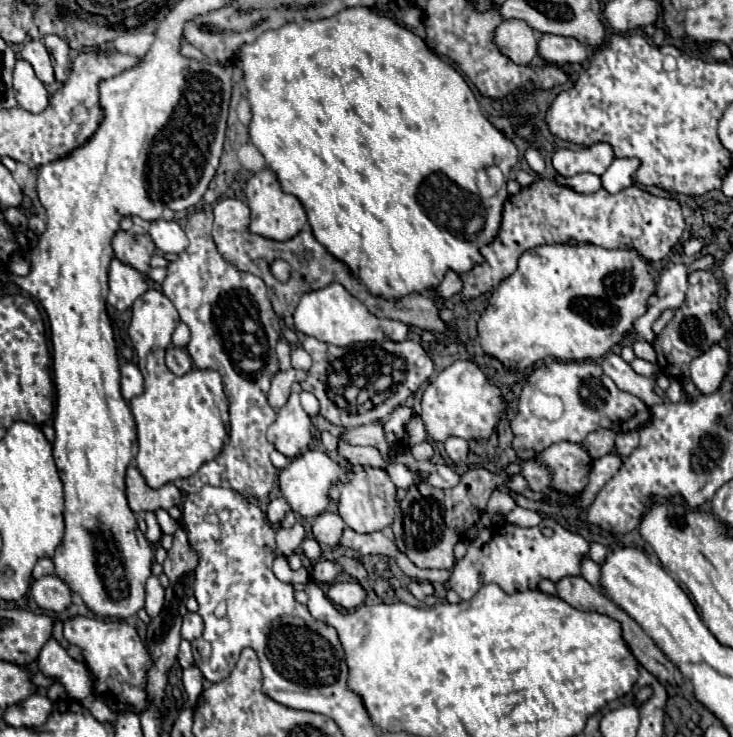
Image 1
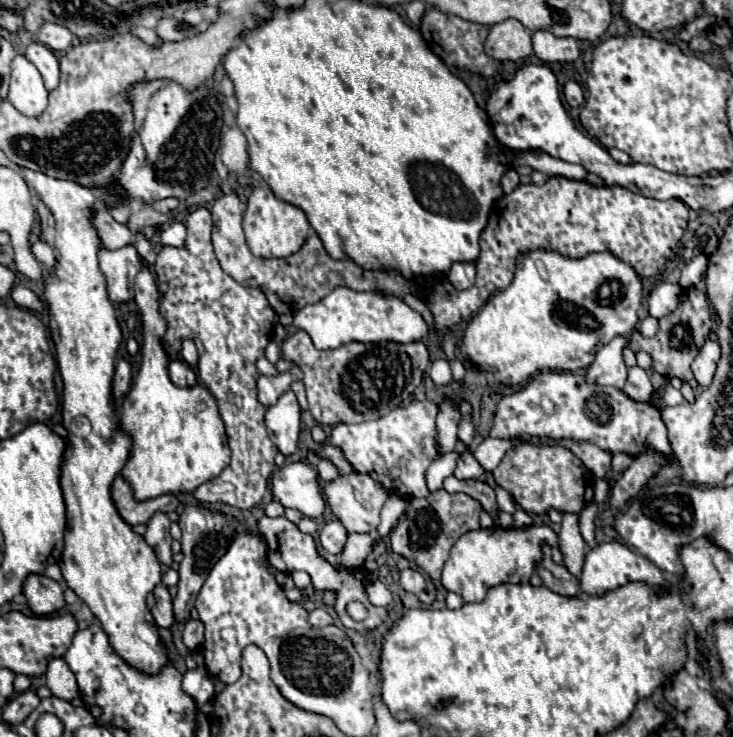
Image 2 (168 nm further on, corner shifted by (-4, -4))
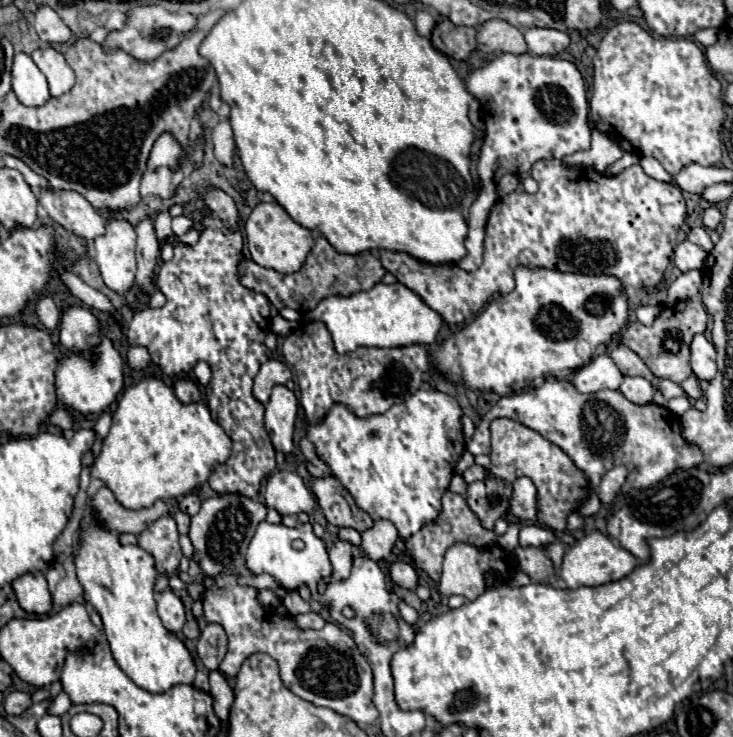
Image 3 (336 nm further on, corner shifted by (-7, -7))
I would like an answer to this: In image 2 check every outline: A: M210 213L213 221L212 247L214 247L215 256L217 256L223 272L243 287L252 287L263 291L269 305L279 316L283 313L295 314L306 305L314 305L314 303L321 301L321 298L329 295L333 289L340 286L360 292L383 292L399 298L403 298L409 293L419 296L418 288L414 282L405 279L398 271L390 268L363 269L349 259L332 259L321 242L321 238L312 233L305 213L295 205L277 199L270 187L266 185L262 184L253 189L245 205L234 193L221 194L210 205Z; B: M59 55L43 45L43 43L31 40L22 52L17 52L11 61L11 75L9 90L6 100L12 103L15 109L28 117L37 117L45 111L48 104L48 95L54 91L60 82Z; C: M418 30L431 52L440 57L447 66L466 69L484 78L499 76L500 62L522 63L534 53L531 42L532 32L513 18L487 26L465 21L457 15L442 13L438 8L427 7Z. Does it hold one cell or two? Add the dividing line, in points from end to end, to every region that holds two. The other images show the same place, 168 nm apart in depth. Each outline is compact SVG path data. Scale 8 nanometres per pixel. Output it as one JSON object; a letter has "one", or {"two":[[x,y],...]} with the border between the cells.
{"A":{"two":[[245,205],[241,221],[243,236],[256,256],[288,256],[300,248],[311,232]]},"B":{"two":[[21,52],[38,70],[48,92]]},"C":{"two":[[489,26],[484,38],[483,49],[499,62]]}}

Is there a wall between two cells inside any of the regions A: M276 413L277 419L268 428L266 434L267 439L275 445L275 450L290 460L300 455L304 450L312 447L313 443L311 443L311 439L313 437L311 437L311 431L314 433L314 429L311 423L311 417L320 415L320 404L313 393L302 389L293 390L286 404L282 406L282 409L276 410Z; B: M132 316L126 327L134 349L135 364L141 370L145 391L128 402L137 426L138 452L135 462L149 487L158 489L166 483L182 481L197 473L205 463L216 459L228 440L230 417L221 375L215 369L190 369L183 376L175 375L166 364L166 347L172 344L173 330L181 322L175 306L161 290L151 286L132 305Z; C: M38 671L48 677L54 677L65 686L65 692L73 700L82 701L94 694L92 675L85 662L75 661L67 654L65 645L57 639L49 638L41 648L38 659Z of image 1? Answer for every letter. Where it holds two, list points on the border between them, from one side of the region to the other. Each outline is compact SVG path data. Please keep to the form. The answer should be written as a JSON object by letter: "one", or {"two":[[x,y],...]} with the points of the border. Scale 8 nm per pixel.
{"A":{"two":[[299,390],[300,405],[310,417]]},"B":"one","C":"one"}

